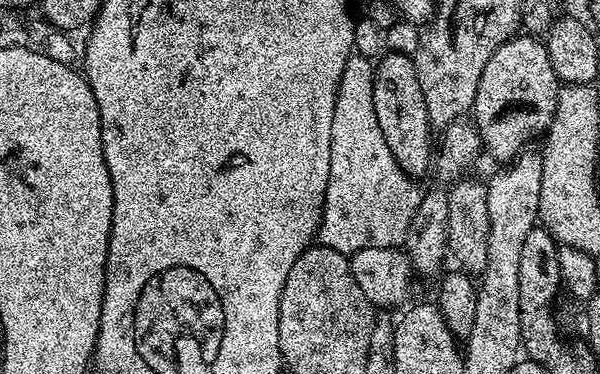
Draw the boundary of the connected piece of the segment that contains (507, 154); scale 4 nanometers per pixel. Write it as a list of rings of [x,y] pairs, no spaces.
[[[517,35],[502,43],[502,47],[490,55],[490,63],[482,67],[478,95],[472,104],[471,116],[483,148],[489,149],[500,163],[508,163],[527,146],[524,145],[527,141],[534,140],[539,133],[540,136],[547,134],[561,86],[550,64],[547,44],[541,38]]]

